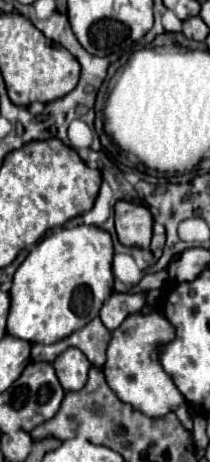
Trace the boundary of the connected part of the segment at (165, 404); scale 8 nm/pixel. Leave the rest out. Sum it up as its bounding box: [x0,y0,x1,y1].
[104,312,184,418]

